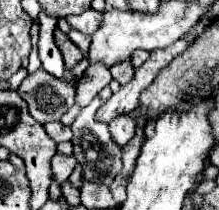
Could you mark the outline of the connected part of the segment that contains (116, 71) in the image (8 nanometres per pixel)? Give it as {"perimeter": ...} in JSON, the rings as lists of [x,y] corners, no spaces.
{"perimeter":[[[122,61],[122,65],[114,65],[110,73],[112,73],[112,79],[116,79],[120,85],[126,85],[134,77],[134,65],[132,61]]]}

